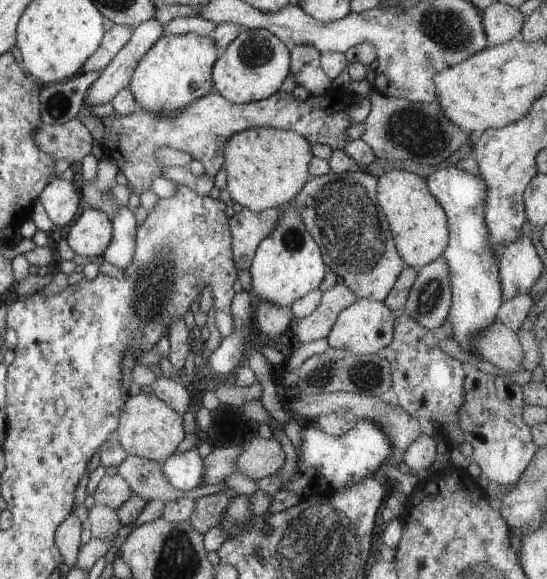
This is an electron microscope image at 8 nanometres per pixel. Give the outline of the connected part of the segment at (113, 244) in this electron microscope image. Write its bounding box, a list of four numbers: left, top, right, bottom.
[102,206,138,270]

